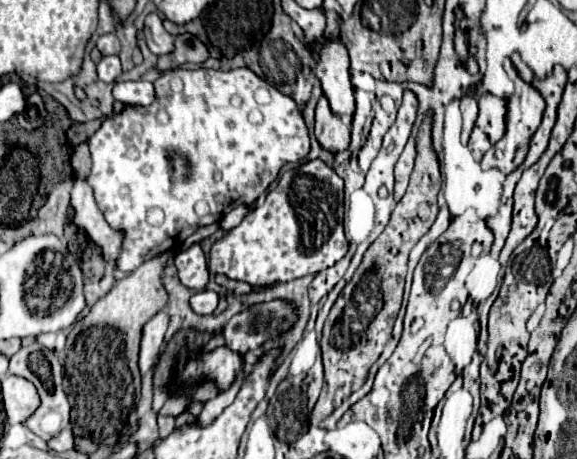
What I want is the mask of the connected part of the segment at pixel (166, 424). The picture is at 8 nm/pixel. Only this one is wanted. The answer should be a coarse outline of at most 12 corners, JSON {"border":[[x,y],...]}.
{"border":[[159,415],[159,439],[175,429],[175,417]]}

